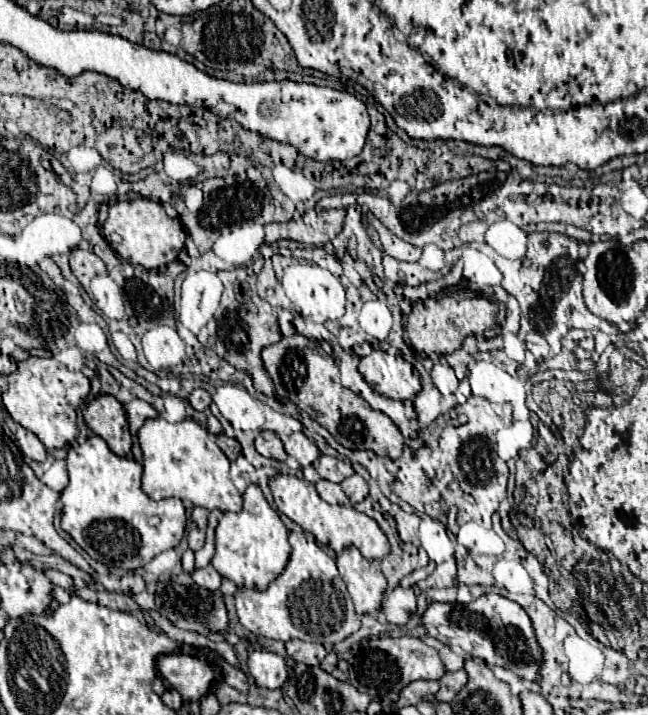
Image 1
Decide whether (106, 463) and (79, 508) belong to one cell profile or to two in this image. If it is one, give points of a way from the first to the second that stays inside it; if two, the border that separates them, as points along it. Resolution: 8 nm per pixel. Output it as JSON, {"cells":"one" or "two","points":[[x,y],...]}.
{"cells":"one","points":[[96,504]]}

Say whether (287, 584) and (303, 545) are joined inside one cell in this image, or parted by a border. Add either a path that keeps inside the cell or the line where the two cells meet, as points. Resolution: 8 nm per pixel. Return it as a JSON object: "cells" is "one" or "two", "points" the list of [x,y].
{"cells":"one","points":[[297,568]]}

